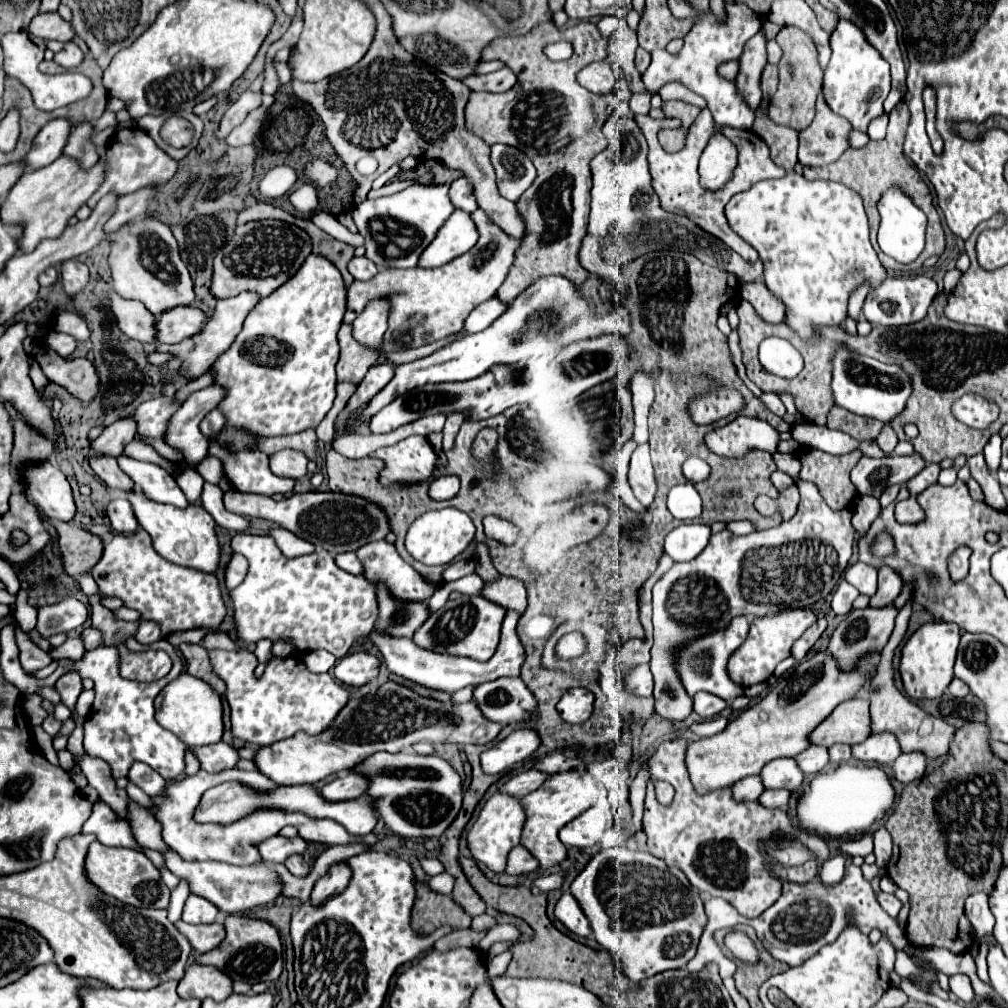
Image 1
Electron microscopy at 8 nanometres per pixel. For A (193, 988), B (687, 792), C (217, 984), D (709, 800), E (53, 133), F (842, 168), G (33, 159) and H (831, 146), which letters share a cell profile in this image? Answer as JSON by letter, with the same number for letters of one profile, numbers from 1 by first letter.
{"A":1,"B":2,"C":1,"D":2,"E":3,"F":4,"G":3,"H":5}

